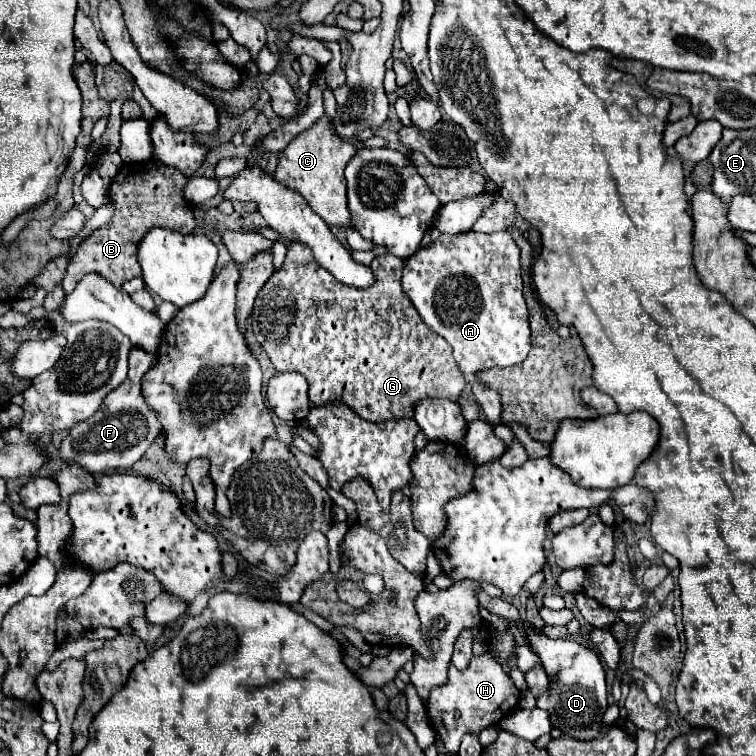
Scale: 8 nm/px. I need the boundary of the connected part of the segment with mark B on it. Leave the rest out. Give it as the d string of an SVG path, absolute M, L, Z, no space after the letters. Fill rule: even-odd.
M156 159L144 163L126 163L110 185L110 199L116 207L116 213L106 227L94 231L78 247L68 263L68 273L62 283L64 291L70 293L76 283L90 271L102 273L116 287L122 287L124 281L142 275L142 267L138 263L138 243L146 235L146 231L154 227L178 231L182 235L192 233L196 227L196 219L190 203L184 201L184 197L180 195L180 187L184 185L184 181L186 177L180 171L176 171L174 167L166 167Z

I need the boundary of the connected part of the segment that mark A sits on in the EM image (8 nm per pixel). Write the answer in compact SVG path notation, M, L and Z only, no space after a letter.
M476 231L440 235L434 243L406 259L402 289L420 313L422 321L450 343L454 359L464 371L464 375L474 375L492 367L508 367L528 357L532 341L528 325L528 307L522 293L520 249L506 231L490 235Z

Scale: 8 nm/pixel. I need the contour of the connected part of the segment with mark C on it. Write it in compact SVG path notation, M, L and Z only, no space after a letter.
M322 115L310 129L298 133L288 147L278 155L278 167L274 171L274 179L296 191L306 199L306 203L312 207L316 215L320 215L328 225L350 225L350 209L346 199L346 183L344 183L344 169L348 161L354 157L356 147L348 141L340 139L328 117Z

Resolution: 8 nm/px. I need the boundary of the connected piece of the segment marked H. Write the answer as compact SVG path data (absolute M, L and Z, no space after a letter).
M482 653L474 655L464 671L456 667L448 669L448 681L444 685L432 687L426 711L430 725L436 735L440 735L446 751L450 755L456 755L464 735L478 735L492 723L498 723L500 719L504 719L504 715L510 715L516 709L518 701L520 691L516 689L512 679L504 673L500 663L490 653Z

